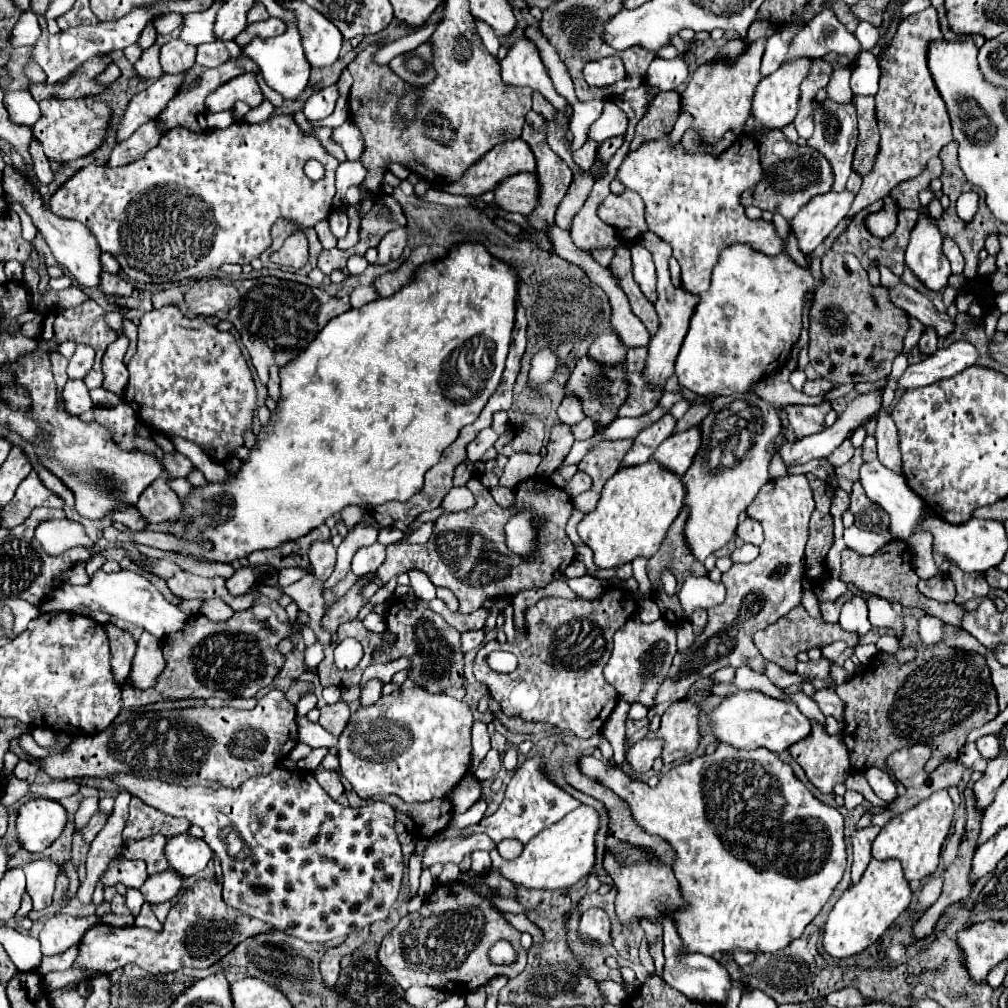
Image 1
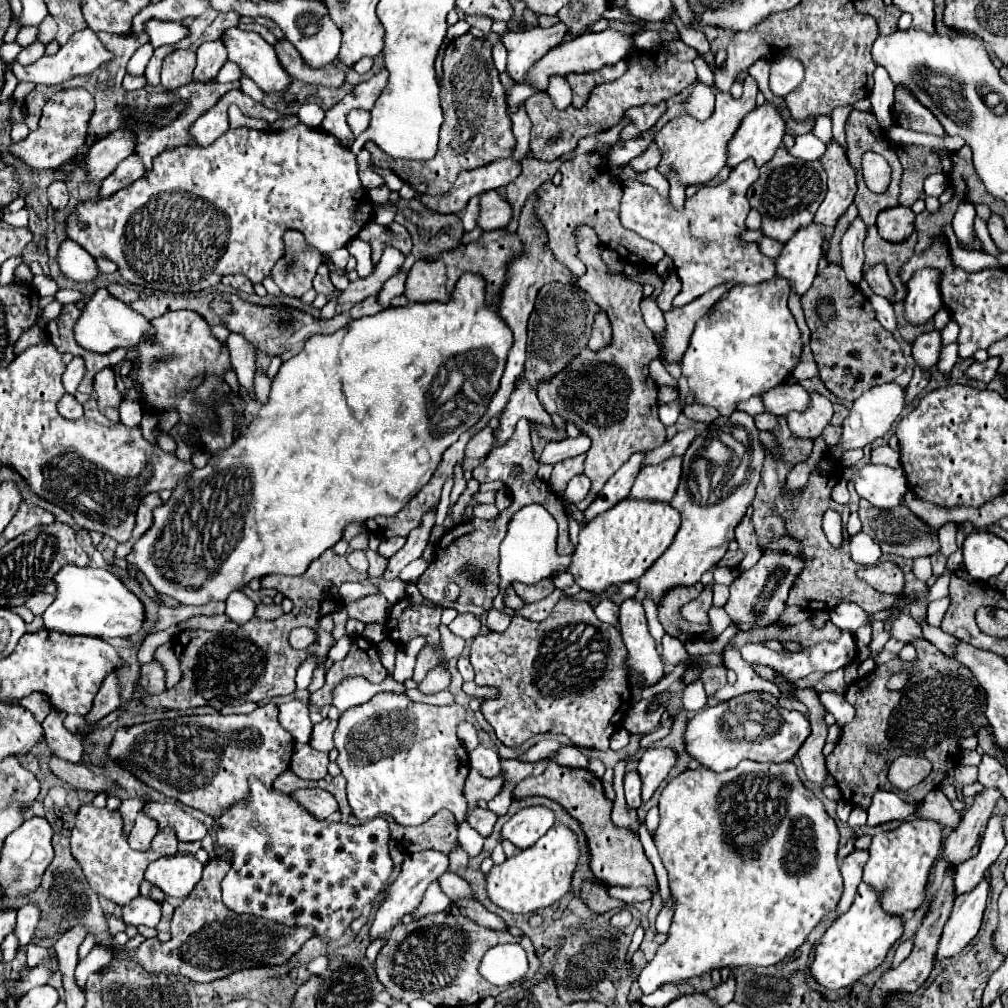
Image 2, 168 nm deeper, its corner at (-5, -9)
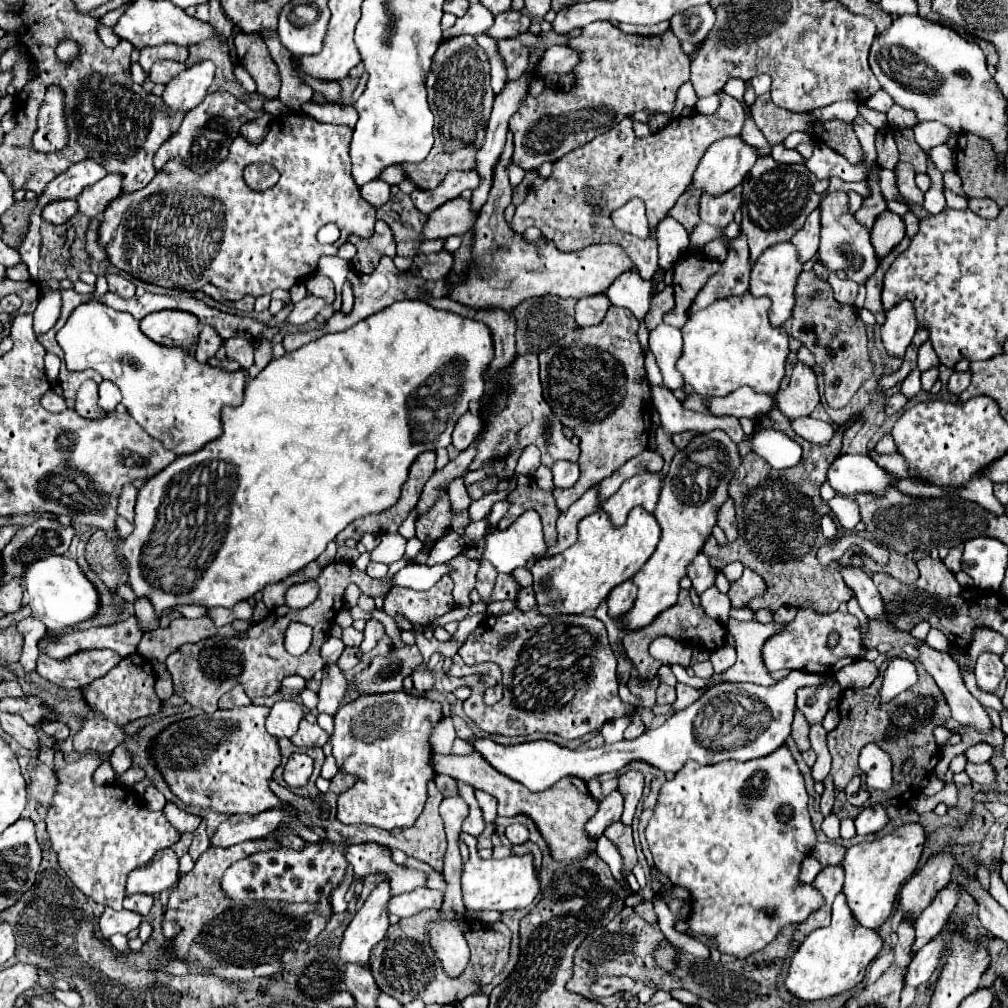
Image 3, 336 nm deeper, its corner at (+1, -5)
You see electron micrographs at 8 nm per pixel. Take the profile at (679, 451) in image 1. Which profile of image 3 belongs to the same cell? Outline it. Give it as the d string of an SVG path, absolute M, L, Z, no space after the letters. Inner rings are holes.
M641 470L639 474L631 476L627 482L621 484L617 494L613 494L609 500L603 502L603 510L611 516L611 522L623 524L627 518L627 512L635 506L643 506L645 510L653 512L657 506L657 498L661 492L663 474Z

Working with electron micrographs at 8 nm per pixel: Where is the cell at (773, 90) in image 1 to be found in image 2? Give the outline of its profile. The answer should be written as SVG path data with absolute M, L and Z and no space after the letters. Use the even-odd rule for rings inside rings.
M765 102L761 108L751 110L747 118L743 118L735 138L727 144L727 162L725 166L735 168L739 162L751 158L755 166L767 164L775 150L781 146L785 134L785 120L775 106Z

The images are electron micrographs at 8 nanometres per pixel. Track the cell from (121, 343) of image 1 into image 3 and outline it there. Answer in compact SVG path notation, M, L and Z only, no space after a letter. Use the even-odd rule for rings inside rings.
M85 380L77 392L75 398L75 410L77 414L85 418L103 418L105 412L97 406L97 382Z

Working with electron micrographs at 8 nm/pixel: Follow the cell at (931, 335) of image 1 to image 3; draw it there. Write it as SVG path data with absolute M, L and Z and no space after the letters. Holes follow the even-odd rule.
M895 392L893 396L889 396L885 410L887 410L887 414L895 414L895 412L899 412L907 402L909 402L907 396L903 396L901 392Z

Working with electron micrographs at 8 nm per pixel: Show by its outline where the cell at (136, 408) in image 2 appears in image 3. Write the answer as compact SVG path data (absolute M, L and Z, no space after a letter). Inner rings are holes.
M103 380L99 384L99 406L109 412L115 410L115 406L121 402L121 392L117 390L117 386L113 386L113 382Z

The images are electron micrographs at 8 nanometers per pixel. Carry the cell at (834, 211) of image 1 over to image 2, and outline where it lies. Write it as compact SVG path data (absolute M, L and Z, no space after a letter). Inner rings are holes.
M817 224L801 228L783 244L775 258L775 276L785 278L797 296L803 296L817 274L817 262L823 256L823 234Z

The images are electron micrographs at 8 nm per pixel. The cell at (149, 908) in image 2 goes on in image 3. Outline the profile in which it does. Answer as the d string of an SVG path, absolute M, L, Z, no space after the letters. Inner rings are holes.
M105 908L101 920L99 920L99 928L101 934L105 938L113 936L113 934L129 934L131 930L135 930L141 924L141 914L133 912L133 910L113 910L113 908Z

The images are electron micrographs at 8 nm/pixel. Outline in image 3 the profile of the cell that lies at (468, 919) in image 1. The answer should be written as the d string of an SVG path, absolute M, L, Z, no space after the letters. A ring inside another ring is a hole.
M425 910L413 918L401 918L397 924L391 924L387 936L371 950L369 966L373 978L381 992L393 996L401 1004L409 1004L419 998L425 1004L453 1004L461 1002L469 994L479 994L509 962L509 946L511 946L511 930L503 922L481 924L481 922L465 922L465 940L471 948L471 960L467 968L451 978L443 972L439 960L435 958L425 926L439 920L439 912Z

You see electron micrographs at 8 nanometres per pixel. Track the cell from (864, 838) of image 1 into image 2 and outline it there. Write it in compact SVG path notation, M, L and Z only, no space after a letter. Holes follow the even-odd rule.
M867 850L863 852L851 852L843 864L841 864L841 878L843 878L843 896L835 908L837 916L845 914L849 910L849 906L853 904L853 898L855 898L855 892L857 892L857 886L861 882L861 876L863 876L863 866L867 862Z

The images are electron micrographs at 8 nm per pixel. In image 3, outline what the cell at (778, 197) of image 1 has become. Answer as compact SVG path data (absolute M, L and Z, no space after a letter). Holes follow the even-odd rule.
M771 154L761 156L753 170L743 178L743 222L741 222L741 232L749 240L749 250L751 250L751 262L755 262L763 250L777 242L789 240L801 226L805 224L805 218L809 216L811 210L819 206L819 202L833 192L835 188L829 186L825 192L817 194L813 184L817 182L815 174L805 166L805 164L779 164L773 160Z

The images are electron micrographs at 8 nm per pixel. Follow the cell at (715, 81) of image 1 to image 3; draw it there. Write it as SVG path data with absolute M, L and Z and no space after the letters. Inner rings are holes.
M723 90L717 92L717 96L721 98L721 104L715 114L673 118L665 128L647 138L637 138L633 120L623 118L613 130L565 154L565 158L555 162L549 180L539 188L531 188L527 198L517 206L511 228L523 234L529 226L537 226L561 252L581 250L581 246L599 242L619 244L639 268L641 276L651 280L657 270L657 242L651 238L641 240L617 230L611 222L611 212L623 206L629 198L639 196L645 200L653 224L669 214L677 198L689 188L705 150L719 138L739 134L745 124L741 102L727 96Z

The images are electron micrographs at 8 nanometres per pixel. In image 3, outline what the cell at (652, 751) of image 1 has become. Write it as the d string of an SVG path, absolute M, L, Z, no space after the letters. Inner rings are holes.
M613 790L609 796L603 798L597 814L587 822L585 832L593 838L599 838L607 826L611 826L621 818L621 814L623 814L623 796L619 790Z

